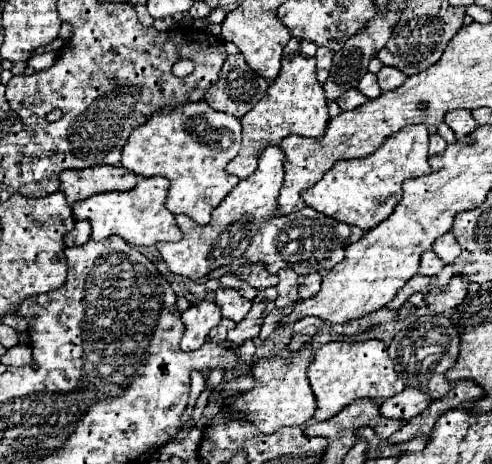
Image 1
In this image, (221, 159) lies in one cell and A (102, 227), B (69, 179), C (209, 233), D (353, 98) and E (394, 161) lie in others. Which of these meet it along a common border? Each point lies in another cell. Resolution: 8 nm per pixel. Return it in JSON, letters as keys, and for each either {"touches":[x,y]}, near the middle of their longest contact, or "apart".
{"A":{"touches":[167,191]},"B":{"touches":[129,170]},"C":{"touches":[211,213]},"D":"apart","E":"apart"}

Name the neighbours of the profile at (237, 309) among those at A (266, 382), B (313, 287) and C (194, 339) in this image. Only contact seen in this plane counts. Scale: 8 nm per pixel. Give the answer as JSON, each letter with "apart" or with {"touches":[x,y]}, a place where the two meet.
{"A":"apart","B":"apart","C":{"touches":[219,308]}}

